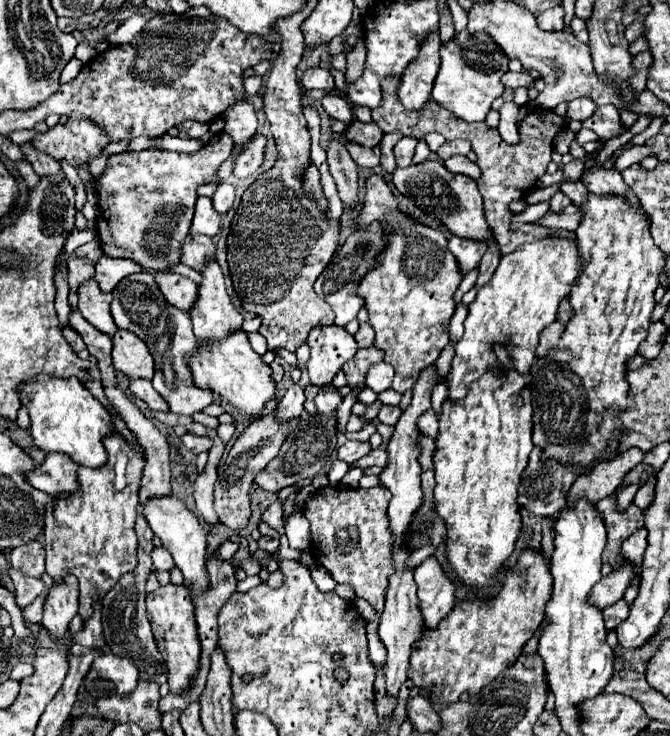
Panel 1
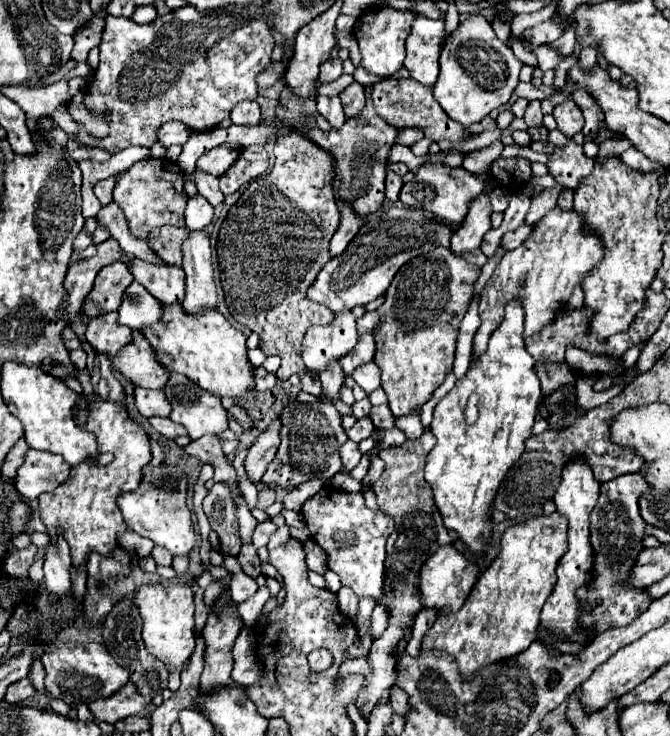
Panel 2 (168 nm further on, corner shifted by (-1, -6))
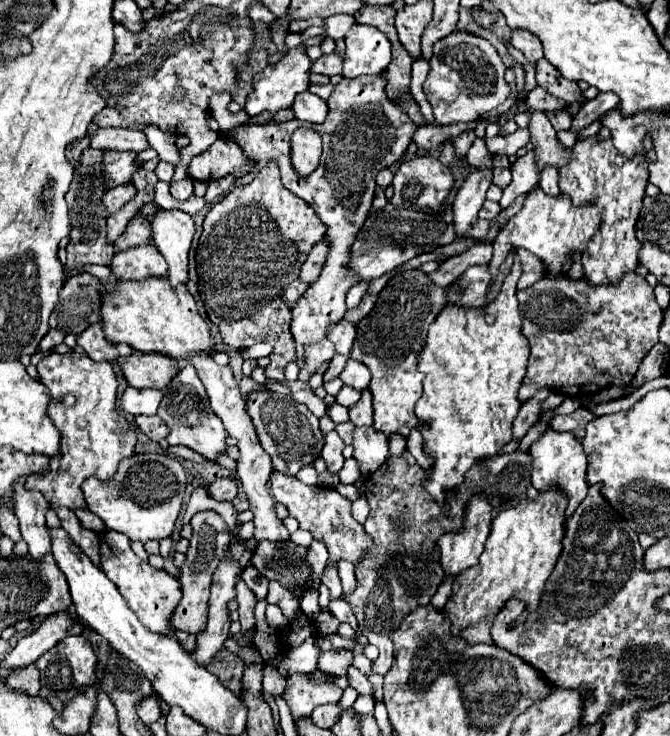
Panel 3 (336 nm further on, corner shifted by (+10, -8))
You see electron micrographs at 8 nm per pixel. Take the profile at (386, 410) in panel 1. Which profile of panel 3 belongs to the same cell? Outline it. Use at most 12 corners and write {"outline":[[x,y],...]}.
{"outline":[[369,390],[349,406],[355,426],[373,426],[373,404]]}

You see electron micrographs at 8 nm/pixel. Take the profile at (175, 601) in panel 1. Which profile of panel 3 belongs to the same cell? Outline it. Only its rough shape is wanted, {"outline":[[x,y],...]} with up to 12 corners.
{"outline":[[99,536],[101,570],[141,624],[171,634],[179,580],[131,550]]}

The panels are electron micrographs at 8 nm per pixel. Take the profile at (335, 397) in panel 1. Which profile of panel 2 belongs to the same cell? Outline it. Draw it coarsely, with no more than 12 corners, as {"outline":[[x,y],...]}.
{"outline":[[340,364],[324,370],[322,402],[332,402],[340,396],[344,372]]}

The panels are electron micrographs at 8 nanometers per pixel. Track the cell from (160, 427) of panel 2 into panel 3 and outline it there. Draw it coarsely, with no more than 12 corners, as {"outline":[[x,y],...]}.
{"outline":[[135,416],[139,430],[155,442],[169,428],[159,416]]}

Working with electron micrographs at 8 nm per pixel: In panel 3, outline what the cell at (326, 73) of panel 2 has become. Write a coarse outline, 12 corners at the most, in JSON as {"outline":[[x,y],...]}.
{"outline":[[323,54],[311,72],[335,76],[343,70],[343,56]]}

